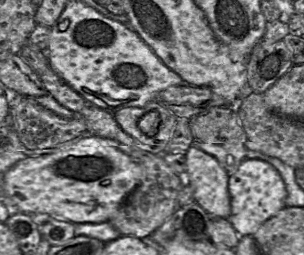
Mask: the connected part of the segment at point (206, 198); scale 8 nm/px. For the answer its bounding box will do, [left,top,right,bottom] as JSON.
[182,142,231,217]

